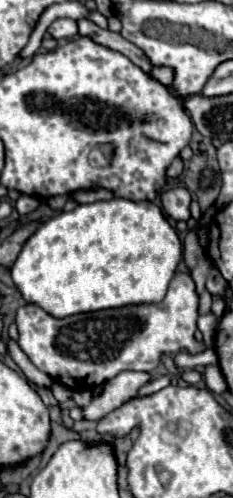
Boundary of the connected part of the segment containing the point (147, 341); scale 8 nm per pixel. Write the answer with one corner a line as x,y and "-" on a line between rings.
180,272
172,278
168,294
158,304
138,304
138,306
122,306
112,310
100,310
100,312
88,312
88,314
74,314
66,318
54,318
46,310
42,310
36,304
20,306
16,312
16,324
18,324
18,344
30,358
30,362
46,372
52,380
72,388
72,390
84,390
92,388
94,384
100,386
106,380
118,376
124,370
140,370
140,372
152,372
160,364
160,356
164,352
180,352
186,350
188,354
200,354
206,350
204,342
198,342
194,338
196,332
196,320
198,320
198,294
194,288
194,280
188,272

